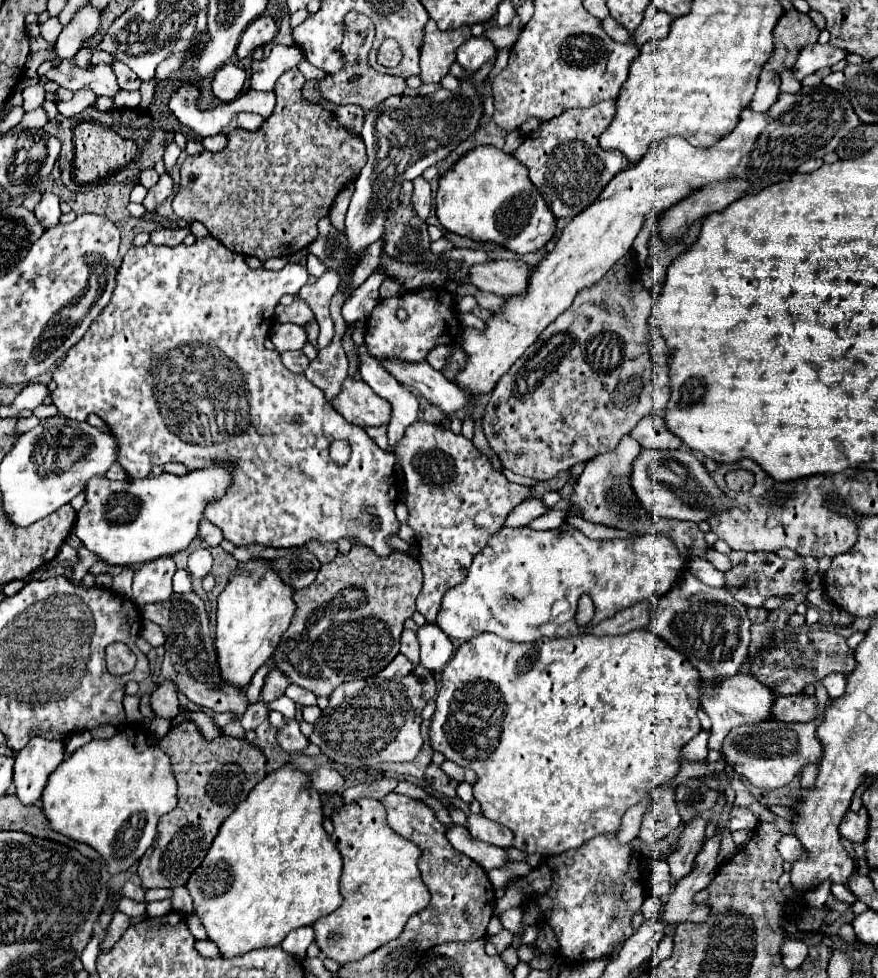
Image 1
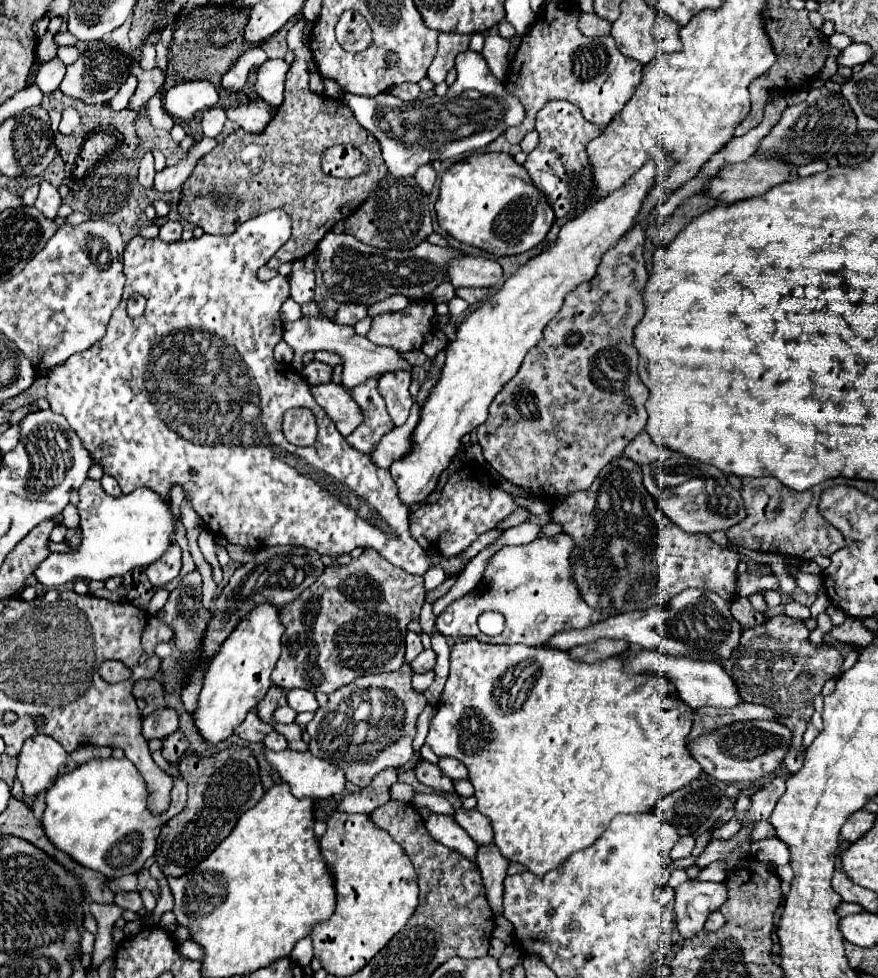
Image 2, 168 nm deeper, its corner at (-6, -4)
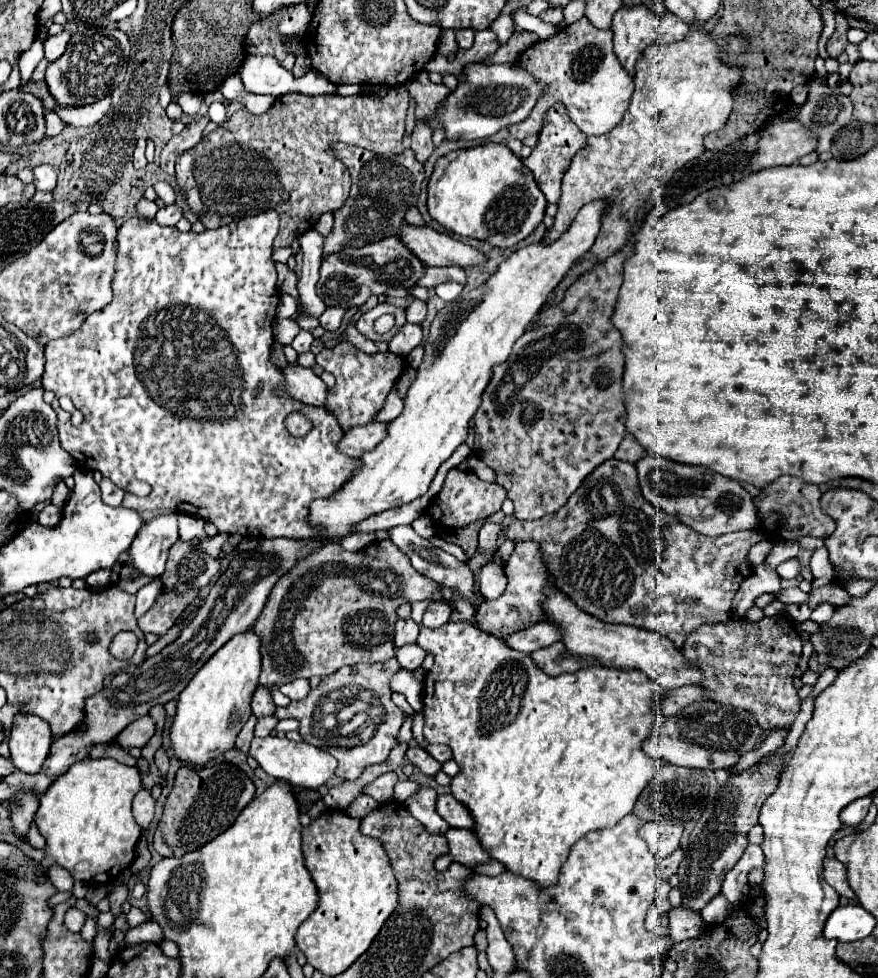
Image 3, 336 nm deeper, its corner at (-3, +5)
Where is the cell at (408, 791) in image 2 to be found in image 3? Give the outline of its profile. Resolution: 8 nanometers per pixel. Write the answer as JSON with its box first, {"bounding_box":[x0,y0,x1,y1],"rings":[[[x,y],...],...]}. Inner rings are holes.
{"bounding_box":[364,772,398,804],"rings":[[[386,772],[386,774],[382,774],[380,778],[376,778],[374,784],[366,786],[364,794],[372,796],[378,804],[382,804],[382,802],[394,798],[394,786],[396,786],[396,782],[398,782],[396,772]]]}

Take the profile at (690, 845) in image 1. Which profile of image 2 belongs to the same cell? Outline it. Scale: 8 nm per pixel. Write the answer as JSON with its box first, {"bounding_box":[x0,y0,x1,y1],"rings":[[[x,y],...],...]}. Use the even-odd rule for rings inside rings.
{"bounding_box":[675,881,727,939],"rings":[[[687,881],[675,889],[677,931],[683,939],[693,939],[705,925],[709,913],[717,911],[727,899],[725,883]]]}

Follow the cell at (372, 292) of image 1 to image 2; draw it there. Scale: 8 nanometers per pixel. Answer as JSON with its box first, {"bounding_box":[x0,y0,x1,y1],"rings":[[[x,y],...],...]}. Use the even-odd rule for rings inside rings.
{"bounding_box":[335,305,367,325],"rings":[[[341,305],[335,313],[335,323],[337,325],[355,325],[359,319],[367,317],[367,307],[361,307],[361,305]]]}

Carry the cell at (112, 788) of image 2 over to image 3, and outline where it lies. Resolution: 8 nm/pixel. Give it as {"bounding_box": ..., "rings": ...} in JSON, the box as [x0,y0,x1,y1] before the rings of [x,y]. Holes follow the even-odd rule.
{"bounding_box":[34,758,142,884],"rings":[[[86,758],[70,766],[66,774],[56,778],[52,786],[42,794],[34,822],[40,834],[46,838],[46,856],[42,866],[48,870],[52,864],[64,866],[74,880],[110,884],[114,878],[134,862],[134,848],[142,836],[142,828],[132,816],[132,798],[140,790],[140,772],[136,766],[120,764],[114,758],[92,760]]]}

